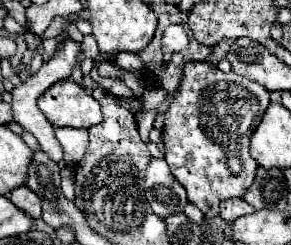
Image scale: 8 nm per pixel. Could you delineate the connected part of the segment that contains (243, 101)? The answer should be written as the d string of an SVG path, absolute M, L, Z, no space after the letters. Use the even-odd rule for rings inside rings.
M193 60L185 62L181 74L183 76L181 76L179 88L171 98L171 104L165 112L165 124L161 130L163 144L165 144L165 162L169 164L177 182L187 190L189 202L195 204L205 214L205 218L211 220L211 218L219 216L219 204L223 200L243 196L255 178L257 164L249 156L249 140L269 106L269 92L263 86L259 86L235 72L225 74L209 62L193 62ZM207 98L211 104L207 108L207 126L203 128L201 100L207 100Z

